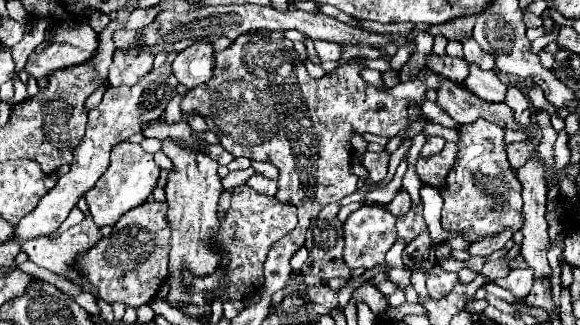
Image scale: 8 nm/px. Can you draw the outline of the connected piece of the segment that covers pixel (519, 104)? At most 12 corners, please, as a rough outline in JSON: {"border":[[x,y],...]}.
{"border":[[509,88],[505,100],[517,122],[531,122],[529,100],[519,88]]}

